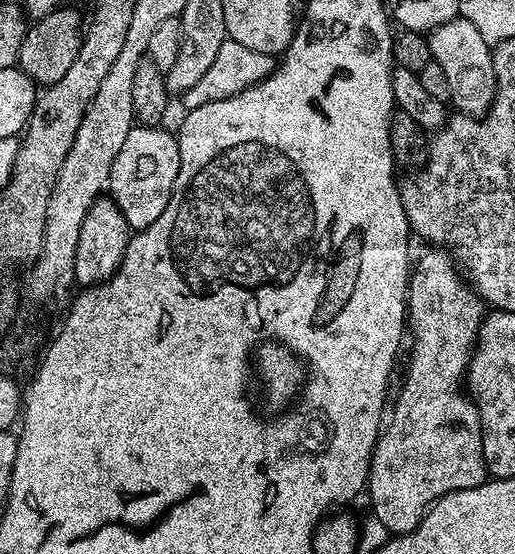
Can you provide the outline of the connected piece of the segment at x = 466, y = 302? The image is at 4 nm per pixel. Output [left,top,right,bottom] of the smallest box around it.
[367,247,487,535]

